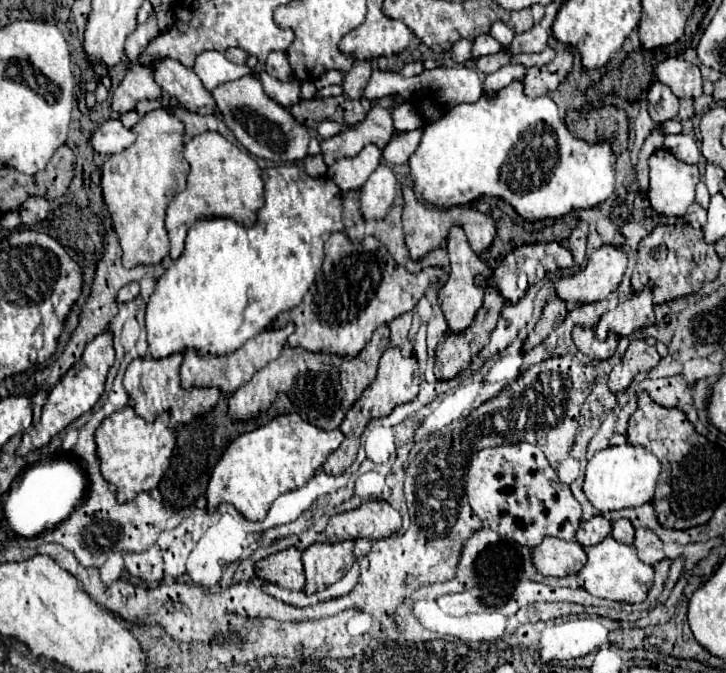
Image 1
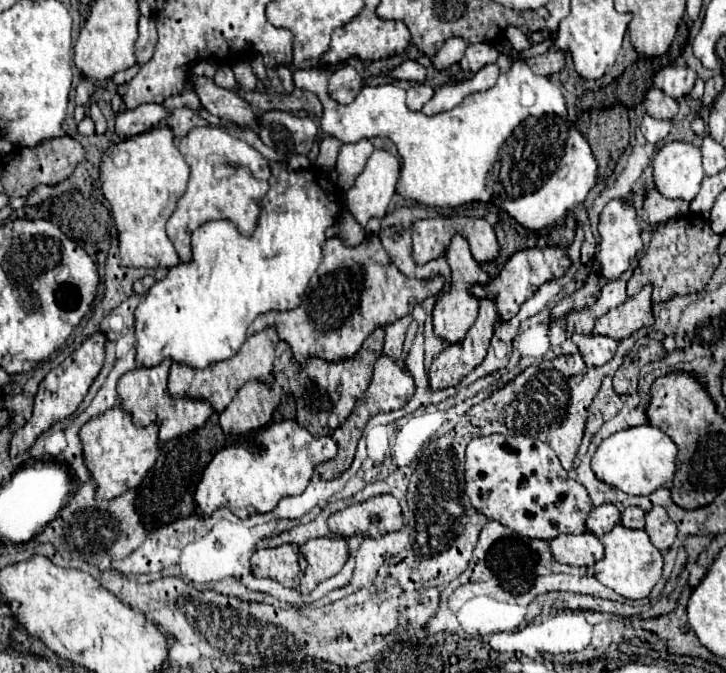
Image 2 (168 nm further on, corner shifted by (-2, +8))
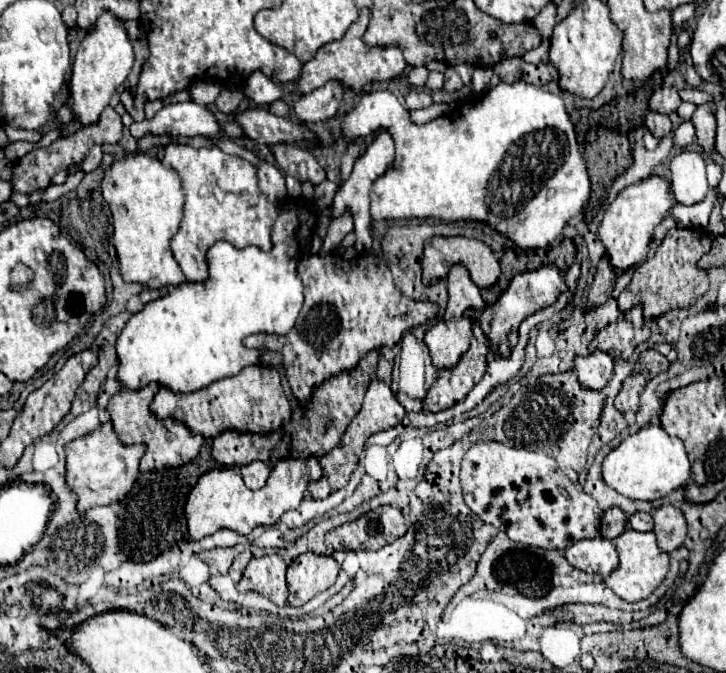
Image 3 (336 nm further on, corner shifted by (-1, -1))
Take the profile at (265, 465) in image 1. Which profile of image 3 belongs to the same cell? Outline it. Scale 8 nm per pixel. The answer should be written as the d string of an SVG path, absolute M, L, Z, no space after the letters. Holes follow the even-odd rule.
M313 456L307 460L289 458L277 462L267 478L267 484L261 490L249 490L243 484L239 468L211 470L199 478L199 482L187 496L185 520L187 520L189 540L201 540L223 528L247 536L255 526L273 526L285 512L295 510L299 506L299 502L307 492L307 484L319 480L321 476L323 470L319 466L319 460Z

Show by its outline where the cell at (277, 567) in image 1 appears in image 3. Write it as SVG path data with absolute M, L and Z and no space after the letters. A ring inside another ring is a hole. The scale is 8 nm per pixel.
M279 554L255 558L247 564L243 578L237 584L239 592L257 592L269 598L277 606L287 604L287 582L285 582L287 564Z

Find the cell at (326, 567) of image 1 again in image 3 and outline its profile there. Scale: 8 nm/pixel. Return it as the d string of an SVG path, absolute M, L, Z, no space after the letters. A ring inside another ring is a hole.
M313 552L299 556L287 568L289 606L301 606L315 594L327 590L335 584L337 574L339 564L331 556L313 556Z

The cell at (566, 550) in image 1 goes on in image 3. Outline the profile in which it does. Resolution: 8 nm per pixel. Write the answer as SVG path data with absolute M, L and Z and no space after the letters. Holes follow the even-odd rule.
M591 538L579 540L565 550L565 558L571 566L583 572L599 574L601 578L609 576L619 566L619 554L615 544L607 538Z

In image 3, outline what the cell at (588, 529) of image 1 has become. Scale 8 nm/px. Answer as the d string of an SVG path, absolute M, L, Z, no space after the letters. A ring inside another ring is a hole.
M609 508L601 522L601 536L607 540L615 540L627 528L627 516L621 508Z

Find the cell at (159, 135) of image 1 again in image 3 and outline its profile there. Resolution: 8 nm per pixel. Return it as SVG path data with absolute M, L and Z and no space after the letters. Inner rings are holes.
M129 154L113 162L103 176L101 188L113 216L113 244L123 280L143 284L145 288L183 284L185 276L169 248L183 220L183 188L177 172L165 168L159 158Z

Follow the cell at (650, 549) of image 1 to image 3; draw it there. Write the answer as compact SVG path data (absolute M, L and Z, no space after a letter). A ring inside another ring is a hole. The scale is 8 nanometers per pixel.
M665 504L653 512L653 520L655 520L653 532L657 536L659 548L663 552L677 550L687 536L687 522L683 512L671 504Z

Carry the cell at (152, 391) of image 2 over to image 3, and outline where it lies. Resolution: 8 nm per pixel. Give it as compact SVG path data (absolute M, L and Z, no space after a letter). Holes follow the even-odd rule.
M149 384L141 390L121 390L109 400L109 406L107 406L111 414L113 432L117 434L117 438L123 444L145 444L147 446L145 456L139 466L141 472L153 472L161 468L177 468L177 466L189 464L191 460L197 458L201 442L203 442L201 436L191 434L191 430L185 424L177 420L159 420L157 416L149 412L149 404L153 396L157 394L157 390L159 390L157 384Z

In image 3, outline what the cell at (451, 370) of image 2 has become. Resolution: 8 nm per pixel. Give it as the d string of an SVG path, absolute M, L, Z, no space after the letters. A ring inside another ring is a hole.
M479 322L473 324L473 338L475 340L471 340L471 348L455 368L439 370L435 384L429 388L423 400L425 412L441 412L455 406L471 392L471 388L485 374L487 368L485 356L489 352L489 346Z

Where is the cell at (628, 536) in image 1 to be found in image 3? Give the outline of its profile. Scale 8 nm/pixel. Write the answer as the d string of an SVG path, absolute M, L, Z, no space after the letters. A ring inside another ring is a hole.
M635 512L629 516L629 524L637 532L649 532L653 530L653 518L649 512Z

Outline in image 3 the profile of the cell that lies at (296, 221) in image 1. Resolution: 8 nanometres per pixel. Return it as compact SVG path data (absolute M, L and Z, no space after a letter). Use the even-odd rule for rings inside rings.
M287 198L279 204L279 218L273 226L273 248L269 252L259 250L257 246L247 246L237 250L229 242L217 242L207 252L209 278L205 282L183 282L173 288L167 296L145 304L145 308L133 314L121 334L117 336L117 380L127 390L141 390L151 382L169 388L171 392L189 394L209 386L211 382L239 374L245 366L257 364L257 350L243 346L243 338L251 334L287 334L301 308L303 308L303 284L297 276L299 258L305 254L309 236L313 234L317 218L309 206L301 206L299 200Z

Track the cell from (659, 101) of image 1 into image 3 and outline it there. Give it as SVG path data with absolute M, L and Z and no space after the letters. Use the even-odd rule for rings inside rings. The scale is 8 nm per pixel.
M649 112L645 118L645 126L655 138L663 138L663 136L671 134L671 130L673 130L669 116L661 116L659 112Z

